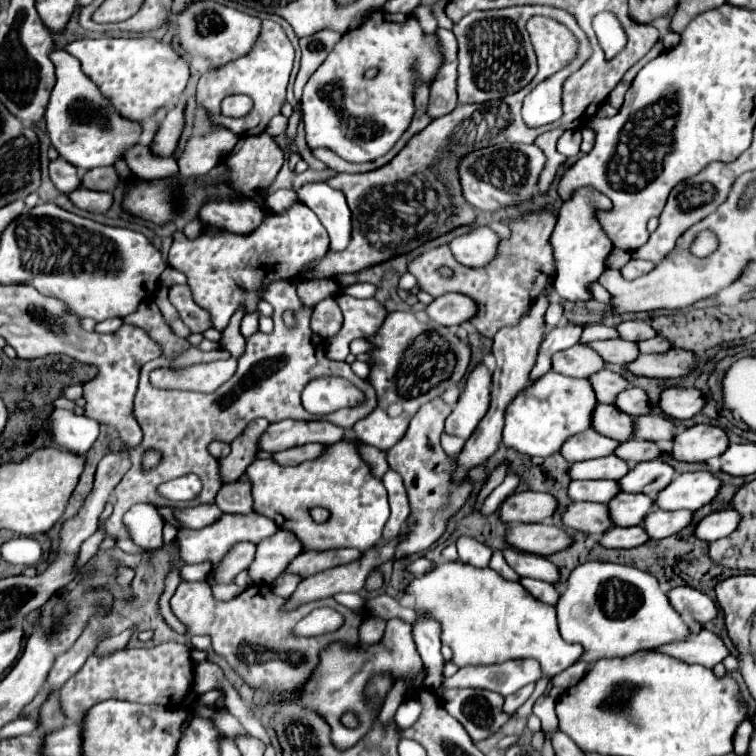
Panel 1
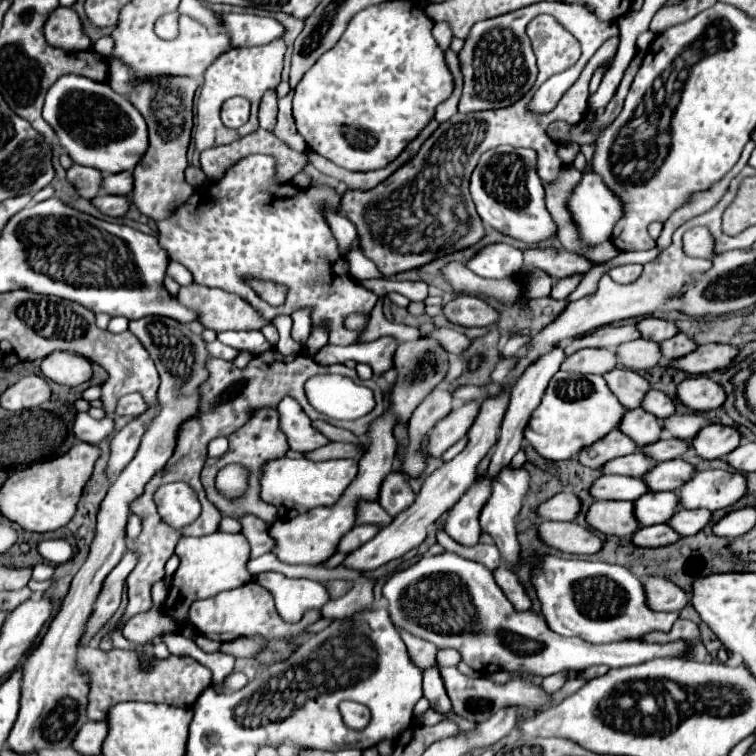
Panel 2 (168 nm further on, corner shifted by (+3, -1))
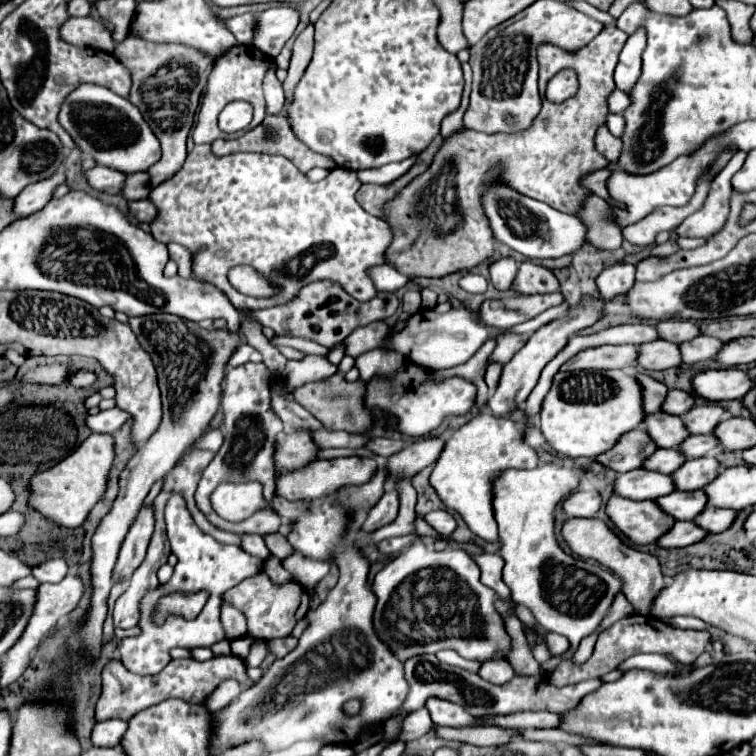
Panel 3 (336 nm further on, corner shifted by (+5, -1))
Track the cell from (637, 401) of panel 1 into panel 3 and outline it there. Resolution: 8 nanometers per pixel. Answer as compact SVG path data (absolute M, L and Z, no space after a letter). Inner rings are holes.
M669 390L667 394L667 402L663 404L663 410L665 412L671 412L671 414L687 414L691 408L695 406L695 396L689 394L689 392L683 392L683 390Z

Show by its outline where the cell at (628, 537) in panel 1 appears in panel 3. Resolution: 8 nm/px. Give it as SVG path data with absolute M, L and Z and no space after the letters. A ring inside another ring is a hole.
M675 522L675 526L665 536L661 536L657 544L661 548L685 548L701 542L707 534L709 534L707 530L693 522Z

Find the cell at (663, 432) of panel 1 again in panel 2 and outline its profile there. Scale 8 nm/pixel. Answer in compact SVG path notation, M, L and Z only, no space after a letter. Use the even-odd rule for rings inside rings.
M673 414L665 420L661 420L661 428L667 436L671 438L679 438L679 440L691 440L701 426L705 424L705 420L699 414Z

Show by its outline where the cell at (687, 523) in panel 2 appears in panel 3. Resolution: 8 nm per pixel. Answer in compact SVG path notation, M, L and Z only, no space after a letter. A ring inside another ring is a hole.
M707 506L703 514L699 514L699 518L695 520L695 524L703 526L709 532L725 532L733 520L737 518L737 510L723 510L723 508L715 508L715 506Z

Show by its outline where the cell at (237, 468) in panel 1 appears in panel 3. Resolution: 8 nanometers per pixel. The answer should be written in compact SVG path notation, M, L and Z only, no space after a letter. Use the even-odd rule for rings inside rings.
M247 362L243 366L231 368L227 372L225 378L225 390L223 390L223 400L221 400L221 410L225 410L225 420L223 420L223 434L225 434L225 442L219 448L219 452L215 454L213 462L205 468L203 478L199 482L199 488L195 492L195 502L197 508L205 514L205 518L225 530L225 532L233 532L233 534L259 534L259 536L267 536L271 532L277 532L281 526L281 520L277 514L273 514L271 510L261 510L259 514L251 516L245 522L227 522L223 518L219 518L219 514L213 510L211 506L211 494L213 490L223 484L223 482L259 482L263 486L263 498L267 502L271 502L273 498L273 490L275 490L275 470L273 470L273 446L275 446L275 438L277 434L283 430L281 420L273 414L271 406L269 406L269 378L271 372L267 370L267 366L263 362L253 364Z

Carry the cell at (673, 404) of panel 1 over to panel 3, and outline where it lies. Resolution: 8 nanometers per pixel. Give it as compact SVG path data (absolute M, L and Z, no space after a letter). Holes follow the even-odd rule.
M741 368L707 370L693 378L693 390L711 402L743 398L753 388L753 380Z

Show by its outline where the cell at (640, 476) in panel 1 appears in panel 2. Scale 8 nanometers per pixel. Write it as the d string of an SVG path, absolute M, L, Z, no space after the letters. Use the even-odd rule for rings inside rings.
M669 460L657 462L653 466L653 472L649 472L649 476L643 476L643 480L649 484L649 490L677 490L683 482L689 480L693 472L693 466L685 460Z

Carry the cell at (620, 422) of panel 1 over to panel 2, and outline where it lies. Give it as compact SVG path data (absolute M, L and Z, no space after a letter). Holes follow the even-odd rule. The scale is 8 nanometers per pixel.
M635 408L635 410L627 410L621 424L619 424L621 432L625 432L625 436L629 436L635 444L639 444L639 448L653 444L661 438L661 428L659 428L659 420L645 412L643 408Z

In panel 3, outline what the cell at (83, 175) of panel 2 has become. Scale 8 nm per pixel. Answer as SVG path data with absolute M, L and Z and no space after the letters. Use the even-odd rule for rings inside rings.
M95 166L91 170L85 172L89 186L99 190L99 192L107 192L107 194L121 194L123 188L123 180L127 178L123 172L107 168L107 166Z

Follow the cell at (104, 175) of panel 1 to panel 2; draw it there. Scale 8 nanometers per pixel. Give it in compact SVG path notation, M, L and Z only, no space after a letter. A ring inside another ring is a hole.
M119 172L119 174L109 174L105 180L101 180L101 194L129 194L133 188L133 176L131 172Z

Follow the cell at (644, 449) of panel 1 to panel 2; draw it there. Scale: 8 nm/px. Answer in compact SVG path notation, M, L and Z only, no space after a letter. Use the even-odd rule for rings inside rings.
M661 438L657 440L657 444L649 444L647 448L641 448L641 452L649 456L649 460L657 460L657 462L673 460L687 450L689 450L689 442L677 440L677 438Z

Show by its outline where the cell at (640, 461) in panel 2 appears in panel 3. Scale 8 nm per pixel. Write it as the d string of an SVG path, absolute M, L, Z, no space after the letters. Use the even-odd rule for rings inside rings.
M659 448L649 460L645 460L643 468L655 470L655 472L661 472L661 474L673 474L685 460L687 458L679 450L663 450L663 448Z

